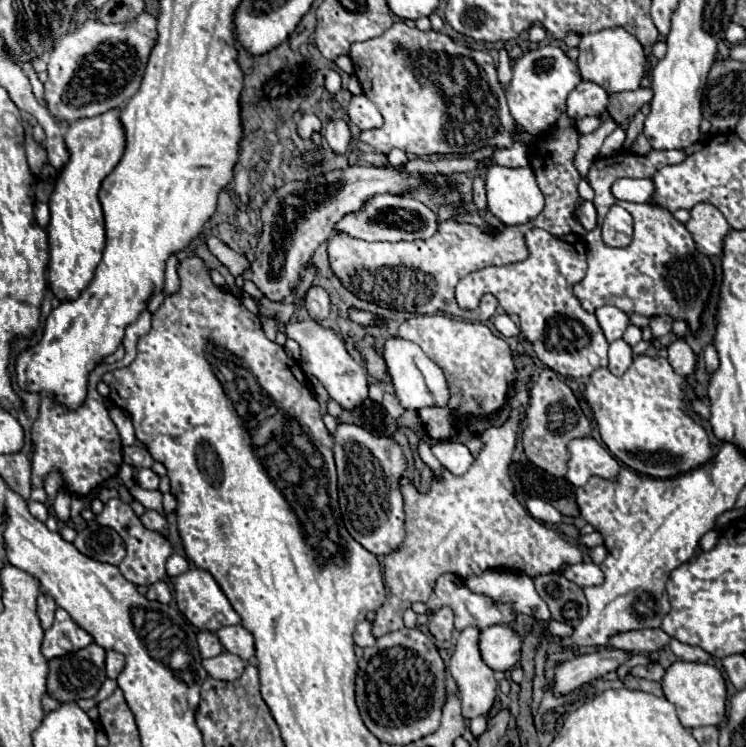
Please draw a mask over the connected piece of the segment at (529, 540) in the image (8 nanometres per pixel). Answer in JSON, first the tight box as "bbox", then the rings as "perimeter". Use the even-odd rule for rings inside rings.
{"bbox":[372,353,586,639],"perimeter":[[[512,353],[512,359],[514,359],[514,365],[518,369],[518,379],[514,383],[514,395],[510,397],[510,415],[500,427],[488,427],[482,433],[482,437],[480,437],[482,449],[480,449],[478,459],[472,463],[472,467],[460,477],[456,477],[448,469],[444,469],[440,477],[432,477],[428,493],[416,491],[416,487],[412,483],[402,485],[404,513],[406,513],[406,521],[404,521],[406,537],[396,551],[392,551],[390,555],[384,557],[382,575],[384,575],[384,581],[386,581],[392,595],[390,595],[390,599],[386,599],[382,603],[382,607],[376,611],[376,617],[372,621],[372,635],[376,639],[386,635],[386,633],[402,629],[404,627],[404,623],[402,623],[404,611],[416,601],[426,603],[430,593],[432,593],[436,577],[442,575],[444,571],[452,571],[460,577],[470,577],[470,575],[480,575],[488,569],[510,569],[510,571],[520,571],[528,577],[534,577],[534,575],[558,571],[562,565],[574,565],[578,561],[584,561],[584,557],[586,557],[586,553],[578,545],[568,543],[562,535],[558,535],[556,531],[552,531],[546,525],[542,525],[540,521],[536,521],[518,503],[518,499],[512,493],[514,485],[510,481],[508,467],[512,463],[512,455],[514,455],[514,449],[516,449],[520,423],[522,423],[526,409],[528,409],[528,403],[530,403],[528,383],[530,383],[532,373],[534,373],[534,359],[530,355]]]}

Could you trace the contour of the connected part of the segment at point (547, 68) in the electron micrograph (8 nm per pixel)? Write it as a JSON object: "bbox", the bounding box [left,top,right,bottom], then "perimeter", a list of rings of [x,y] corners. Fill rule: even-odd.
{"bbox":[504,47,580,135],"perimeter":[[[540,47],[524,53],[512,67],[514,75],[504,87],[510,115],[532,135],[542,135],[550,131],[562,117],[568,93],[580,83],[576,63],[564,55],[560,47]]]}

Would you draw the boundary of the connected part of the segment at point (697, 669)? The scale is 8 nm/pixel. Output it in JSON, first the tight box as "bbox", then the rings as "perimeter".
{"bbox":[662,661,726,729],"perimeter":[[[676,661],[666,669],[662,679],[664,695],[670,703],[676,705],[678,719],[684,729],[718,725],[726,715],[726,683],[722,673],[710,663],[690,663],[690,661]]]}

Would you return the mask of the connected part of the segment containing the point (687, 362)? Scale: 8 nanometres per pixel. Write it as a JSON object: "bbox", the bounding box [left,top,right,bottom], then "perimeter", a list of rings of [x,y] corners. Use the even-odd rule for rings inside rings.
{"bbox":[668,339,696,375],"perimeter":[[[676,339],[668,347],[668,361],[672,363],[672,367],[678,375],[690,375],[694,371],[696,357],[684,339]]]}

